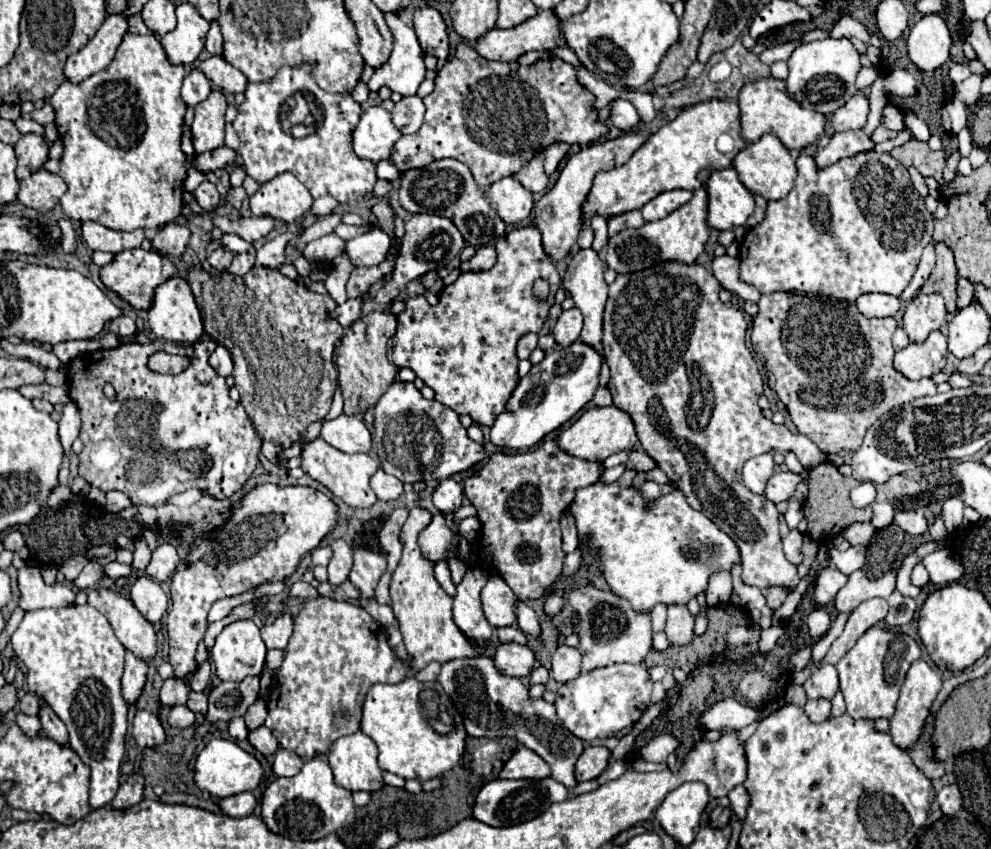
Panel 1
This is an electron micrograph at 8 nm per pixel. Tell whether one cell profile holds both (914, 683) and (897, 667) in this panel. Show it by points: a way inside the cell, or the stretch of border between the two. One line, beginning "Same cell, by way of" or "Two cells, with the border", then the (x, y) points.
Two cells, with the border (890, 721), (895, 715), (900, 689), (911, 664), (923, 658)

